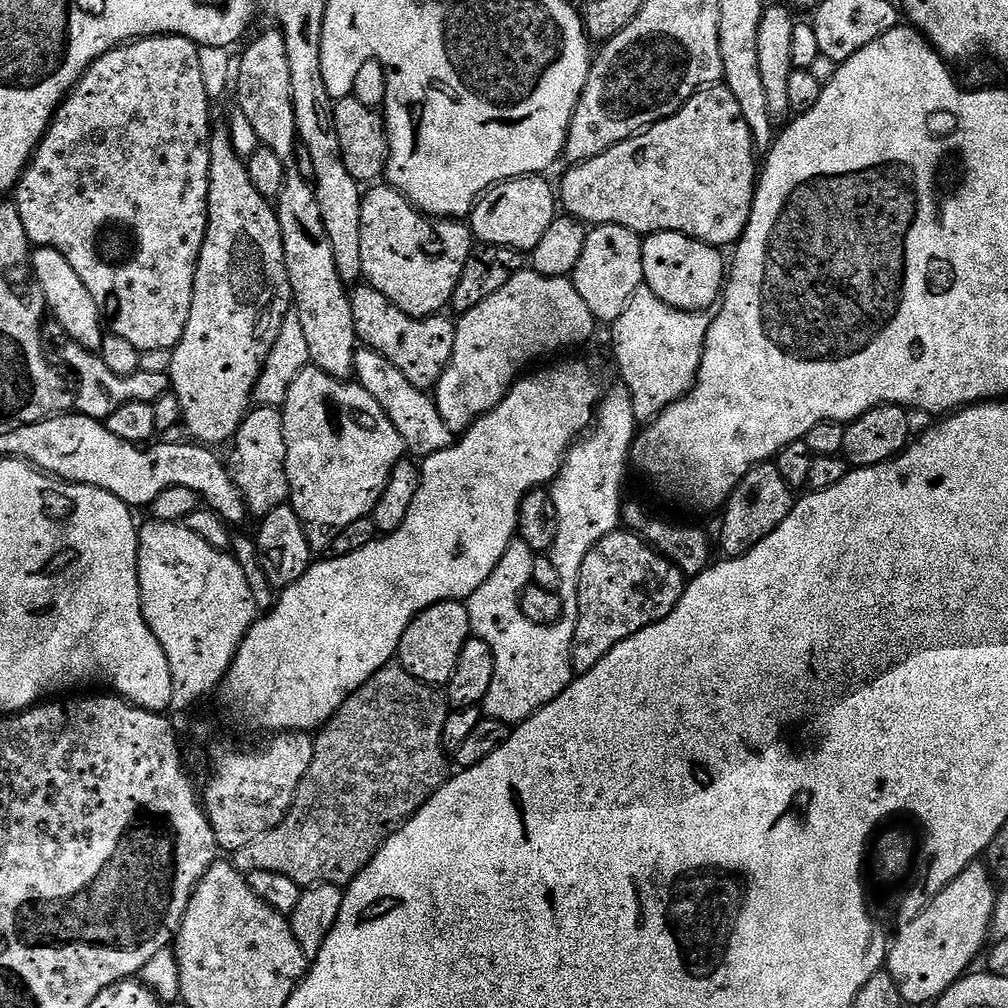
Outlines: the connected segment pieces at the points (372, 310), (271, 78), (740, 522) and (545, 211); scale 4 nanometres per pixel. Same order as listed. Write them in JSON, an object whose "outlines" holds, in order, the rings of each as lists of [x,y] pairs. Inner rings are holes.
{"outlines":[[[[371,286],[360,287],[353,287],[350,292],[357,341],[363,347],[373,348],[378,354],[382,354],[382,358],[398,366],[398,370],[402,370],[402,374],[406,374],[406,378],[410,378],[416,388],[435,389],[454,354],[455,323],[451,319],[448,321],[444,314],[423,318],[411,316],[398,310],[394,302],[378,294],[378,290]]],[[[278,30],[264,32],[241,55],[241,74],[234,89],[240,103],[238,112],[254,128],[259,143],[269,148],[280,161],[288,162],[295,157],[298,147],[294,102],[290,94],[290,64],[286,62],[284,39]]],[[[775,463],[759,464],[738,482],[722,509],[724,521],[720,524],[720,548],[725,557],[744,556],[758,546],[790,514],[794,503],[793,489],[778,474]]],[[[540,174],[520,176],[488,189],[470,213],[473,237],[484,246],[511,248],[520,254],[531,253],[532,248],[542,242],[542,234],[550,230],[558,215],[557,193],[544,179]]]]}

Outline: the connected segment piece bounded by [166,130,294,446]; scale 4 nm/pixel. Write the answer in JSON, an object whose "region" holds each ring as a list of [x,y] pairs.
{"region":[[[228,130],[222,132],[213,131],[208,142],[208,153],[212,161],[208,171],[208,229],[204,235],[204,244],[200,247],[200,261],[196,263],[196,277],[194,278],[194,290],[192,291],[192,305],[190,306],[190,318],[186,322],[186,330],[182,338],[176,343],[176,347],[171,349],[172,365],[166,368],[170,377],[171,395],[178,398],[180,407],[180,419],[183,427],[188,427],[188,432],[193,441],[205,446],[217,446],[216,444],[227,445],[235,436],[238,426],[244,420],[245,412],[249,411],[250,399],[256,389],[256,380],[260,377],[260,372],[264,369],[266,358],[282,330],[282,322],[290,315],[293,307],[292,287],[288,271],[284,265],[284,247],[282,246],[282,230],[276,217],[275,207],[270,203],[269,197],[258,194],[250,182],[248,165],[241,157],[236,155],[235,148],[231,142],[231,134]]]}

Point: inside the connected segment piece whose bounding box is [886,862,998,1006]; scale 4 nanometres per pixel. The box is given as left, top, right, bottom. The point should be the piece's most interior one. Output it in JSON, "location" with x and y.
{"location":[930,954]}

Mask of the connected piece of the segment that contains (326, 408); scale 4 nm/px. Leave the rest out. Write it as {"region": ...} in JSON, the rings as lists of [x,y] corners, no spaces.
{"region":[[[304,368],[290,386],[282,405],[284,437],[286,438],[286,474],[288,498],[304,527],[313,553],[331,549],[334,538],[350,526],[350,522],[367,520],[372,515],[382,490],[399,460],[405,459],[406,449],[398,430],[386,418],[378,402],[361,384],[335,380],[320,368]]]}

